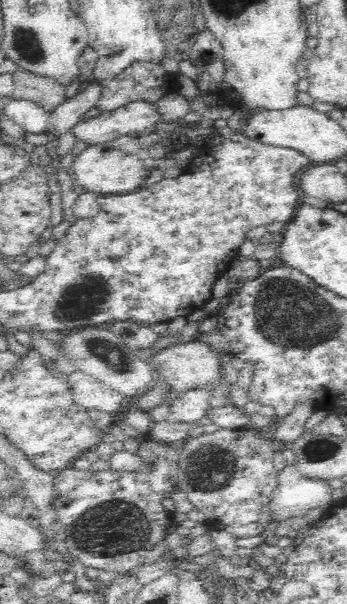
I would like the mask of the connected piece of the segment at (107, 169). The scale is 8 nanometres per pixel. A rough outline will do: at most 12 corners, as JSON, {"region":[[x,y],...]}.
{"region":[[112,141],[88,144],[70,177],[84,192],[125,195],[149,171]]}

